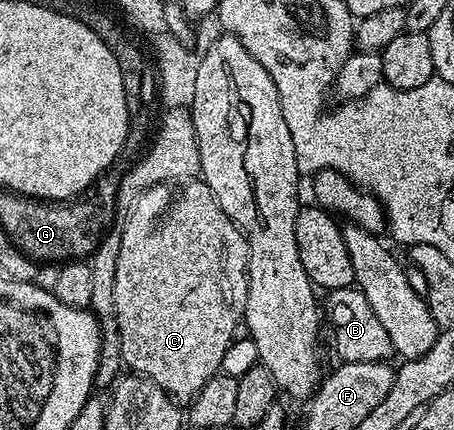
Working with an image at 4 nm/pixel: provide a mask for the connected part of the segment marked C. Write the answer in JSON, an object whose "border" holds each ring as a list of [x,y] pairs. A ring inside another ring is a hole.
{"border":[[[192,178],[180,188],[183,189],[172,204],[172,189],[158,184],[142,192],[126,209],[115,275],[115,330],[119,333],[121,358],[134,375],[161,386],[176,402],[190,402],[201,386],[220,371],[222,358],[236,339],[234,330],[244,323],[247,238],[221,210],[213,190],[203,179]]]}

